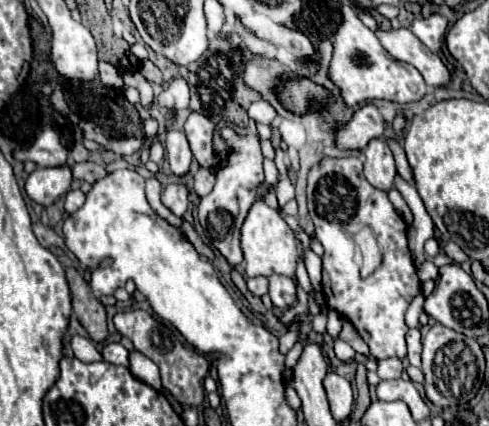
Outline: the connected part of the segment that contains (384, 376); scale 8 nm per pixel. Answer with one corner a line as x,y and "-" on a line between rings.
391,357
379,361
379,377
382,380
399,379
403,371
402,361
398,357

